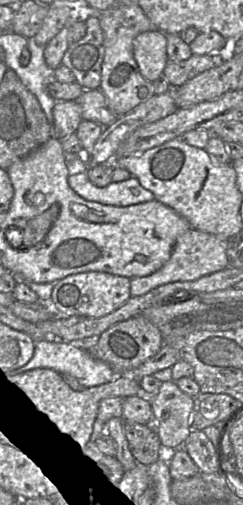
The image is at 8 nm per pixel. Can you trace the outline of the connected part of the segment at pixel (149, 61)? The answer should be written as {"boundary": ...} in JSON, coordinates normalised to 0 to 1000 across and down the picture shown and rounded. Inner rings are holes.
{"boundary":[[[650,57],[568,67],[547,79],[547,113],[605,160],[646,158],[691,123],[683,67]]]}

